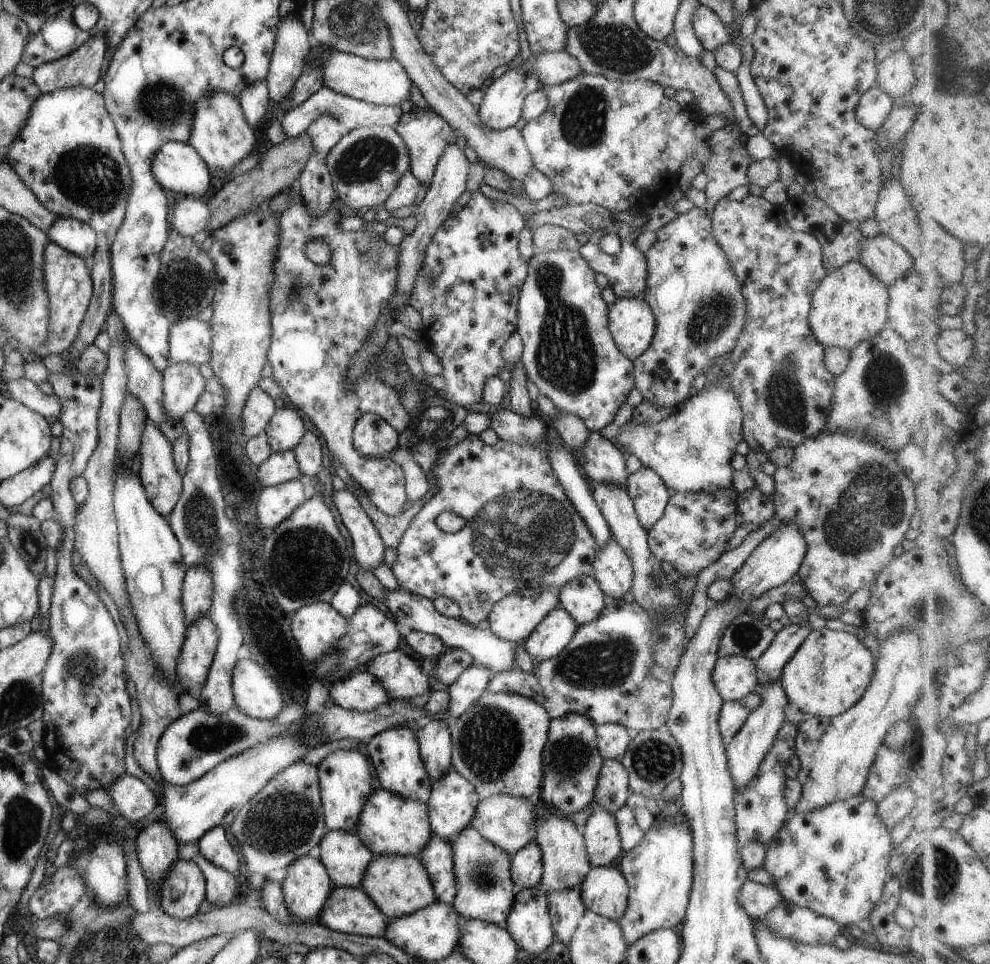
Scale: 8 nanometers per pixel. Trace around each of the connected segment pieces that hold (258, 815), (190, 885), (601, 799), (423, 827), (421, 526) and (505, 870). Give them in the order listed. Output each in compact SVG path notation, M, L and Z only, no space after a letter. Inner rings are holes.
M297 761L284 768L258 792L236 816L230 830L240 844L248 876L266 878L275 869L285 868L320 845L329 832L322 816L320 778L317 766Z
M180 860L172 866L172 870L164 876L160 884L158 906L165 914L178 919L188 919L198 914L202 902L206 900L206 880L193 860Z
M605 759L600 770L593 801L599 808L616 813L626 805L629 792L629 778L626 768L618 759Z
M384 789L375 790L368 798L355 832L373 855L392 856L418 857L434 836L427 803L403 798Z
M469 434L458 444L450 446L444 450L437 451L436 460L433 462L432 468L425 471L426 479L430 481L434 479L436 486L438 486L438 492L422 506L422 509L418 514L412 518L408 529L402 534L403 538L400 538L400 543L398 544L396 554L396 561L392 564L392 572L398 581L398 585L404 590L408 590L409 593L416 594L422 598L428 598L430 601L436 600L437 597L447 597L455 601L461 609L461 620L472 626L477 626L480 622L487 620L492 608L496 606L498 602L504 596L513 594L515 590L520 590L520 588L536 588L544 589L545 587L553 587L559 590L566 582L573 580L581 575L589 575L592 573L593 563L596 556L596 542L590 534L590 530L585 526L584 520L580 518L572 502L568 500L566 492L562 484L556 478L554 470L550 465L550 460L548 454L544 450L540 450L540 446L529 446L524 444L513 444L504 440L499 440L494 446L487 446L484 444L479 436L474 434ZM444 510L449 512L454 512L458 516L462 516L466 520L466 526L463 530L456 533L446 533L442 532L440 528L436 525L436 518L444 512ZM425 544L430 544L432 550L425 550ZM480 594L486 594L484 600L480 600Z
M472 826L464 828L464 832L451 840L451 844L454 850L457 893L453 902L454 908L464 918L504 926L508 914L512 912L516 894L520 892L512 882L511 857L492 842L486 842Z

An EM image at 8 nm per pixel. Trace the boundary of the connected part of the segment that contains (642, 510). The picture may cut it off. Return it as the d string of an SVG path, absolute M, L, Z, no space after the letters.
M643 465L628 476L626 488L638 520L648 531L662 518L673 492L654 470Z

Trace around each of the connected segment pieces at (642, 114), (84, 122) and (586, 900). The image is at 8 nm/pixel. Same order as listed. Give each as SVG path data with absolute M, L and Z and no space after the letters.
M583 71L582 74L576 74L576 78L562 82L558 85L546 85L546 96L548 100L548 107L540 116L526 122L522 128L522 137L526 144L534 167L540 172L546 174L546 178L552 180L552 193L562 194L566 198L568 205L593 203L597 206L602 206L608 211L620 213L631 210L647 210L653 206L659 199L664 199L671 191L677 188L679 182L680 169L688 158L693 157L700 162L702 168L706 166L708 158L712 158L710 152L710 142L708 138L701 138L696 136L694 132L694 120L690 116L688 108L680 106L674 99L668 99L665 95L665 88L660 84L652 83L644 80L622 81L622 80L609 80L600 74L588 74Z
M76 86L41 94L35 102L31 118L15 144L7 148L10 167L35 192L36 198L50 213L86 222L96 233L117 232L124 222L132 174L122 151L122 140L106 109L102 93L92 87Z
M617 865L592 867L579 890L586 910L618 922L624 915L629 886Z

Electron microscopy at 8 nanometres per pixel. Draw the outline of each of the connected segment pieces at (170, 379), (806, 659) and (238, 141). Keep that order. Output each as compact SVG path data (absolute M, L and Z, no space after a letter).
M180 362L172 366L168 366L163 373L162 384L162 406L164 406L164 414L168 418L172 418L172 422L180 422L184 414L194 409L200 394L205 391L206 379L199 372L199 366L196 364L188 364L188 362Z
M828 628L811 631L802 642L798 651L788 660L782 670L782 686L789 703L796 704L798 709L811 717L834 718L844 714L863 698L874 673L875 659L856 636L844 631L834 631Z
M216 93L196 102L192 134L187 144L200 154L210 170L222 175L218 178L225 181L237 164L255 152L256 134L246 122L238 98L232 94Z

